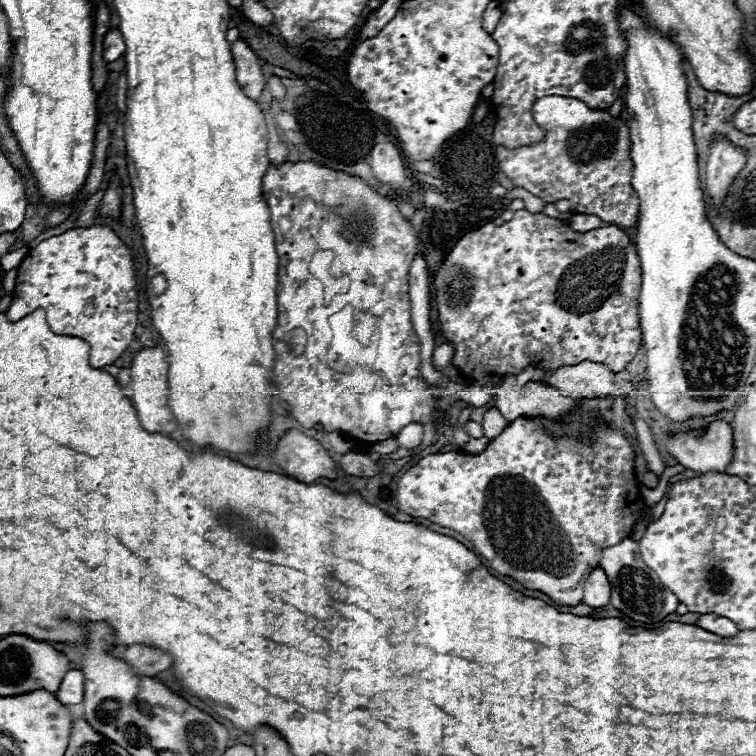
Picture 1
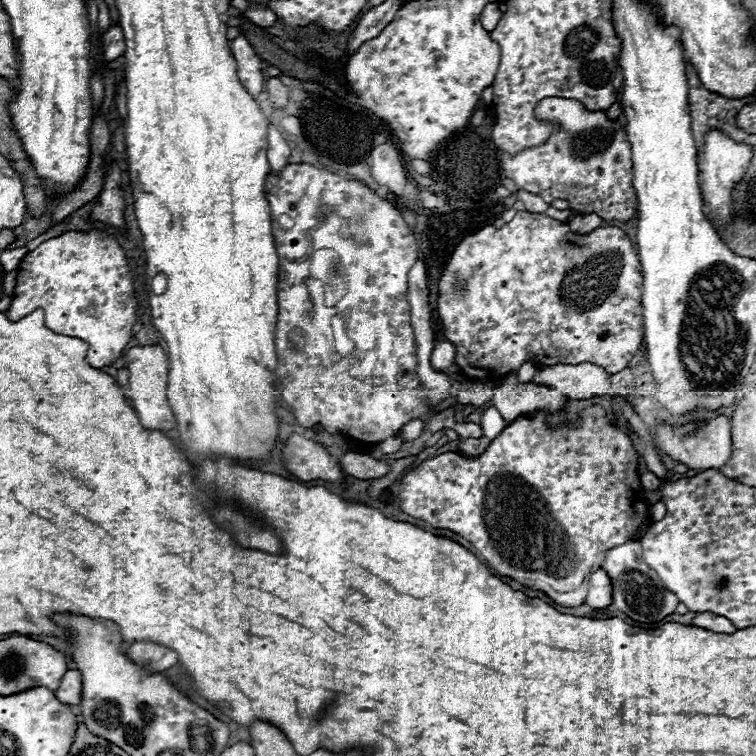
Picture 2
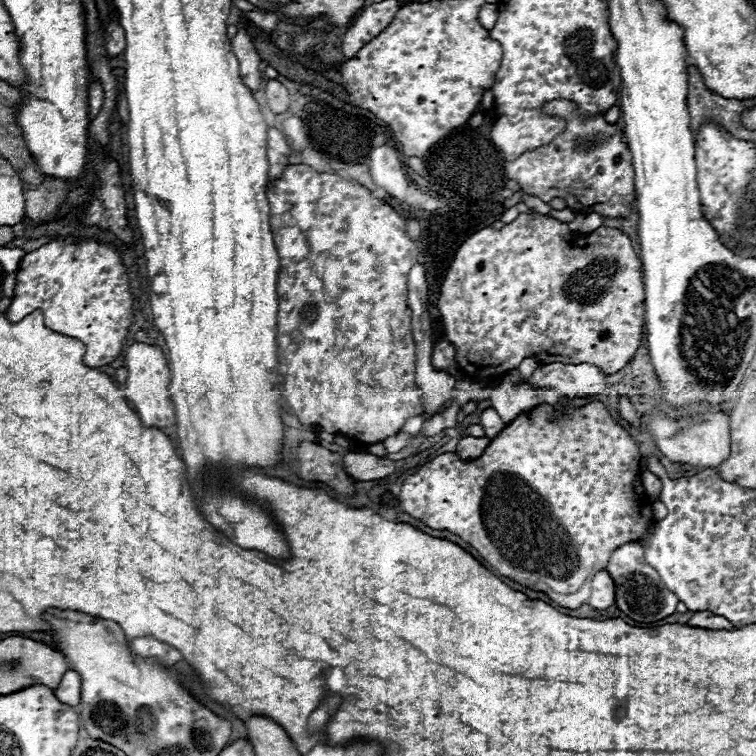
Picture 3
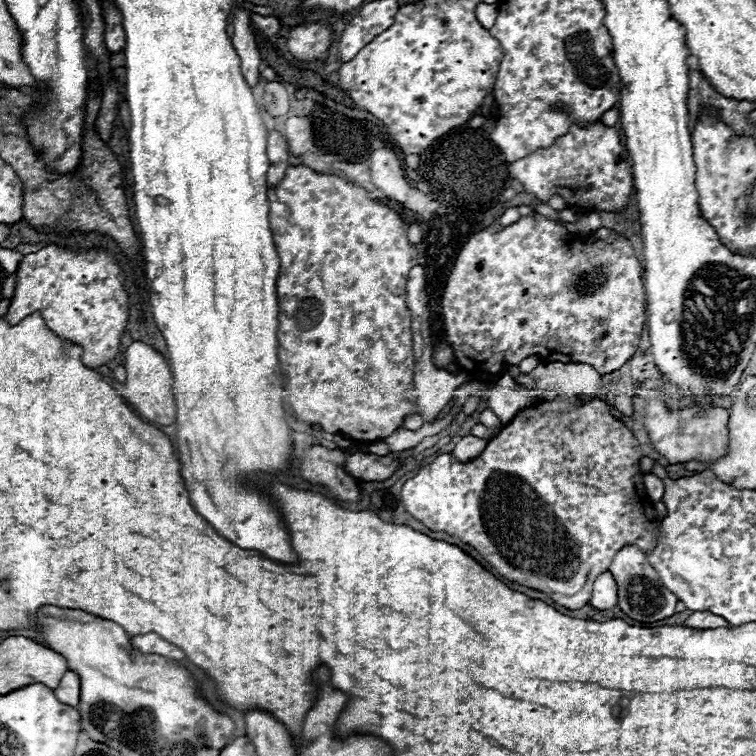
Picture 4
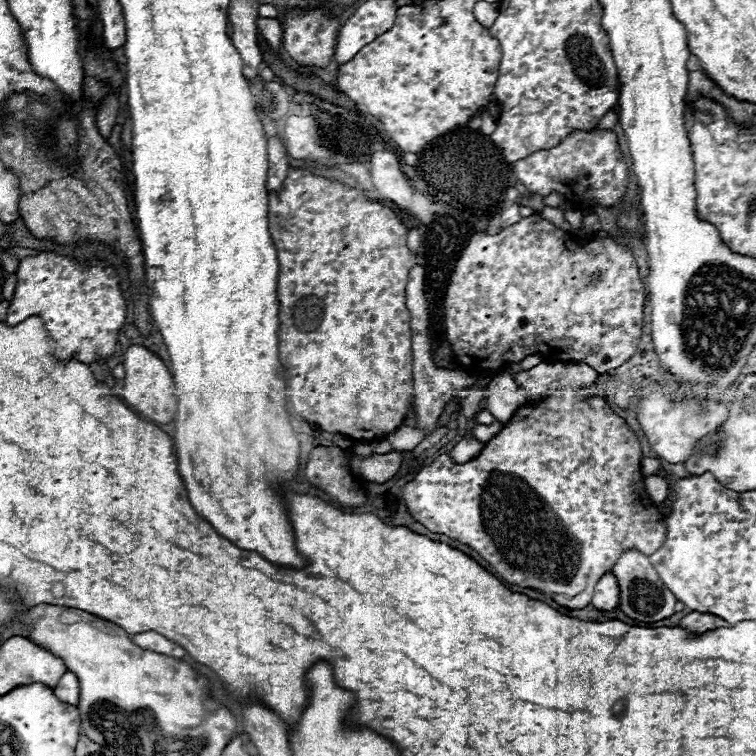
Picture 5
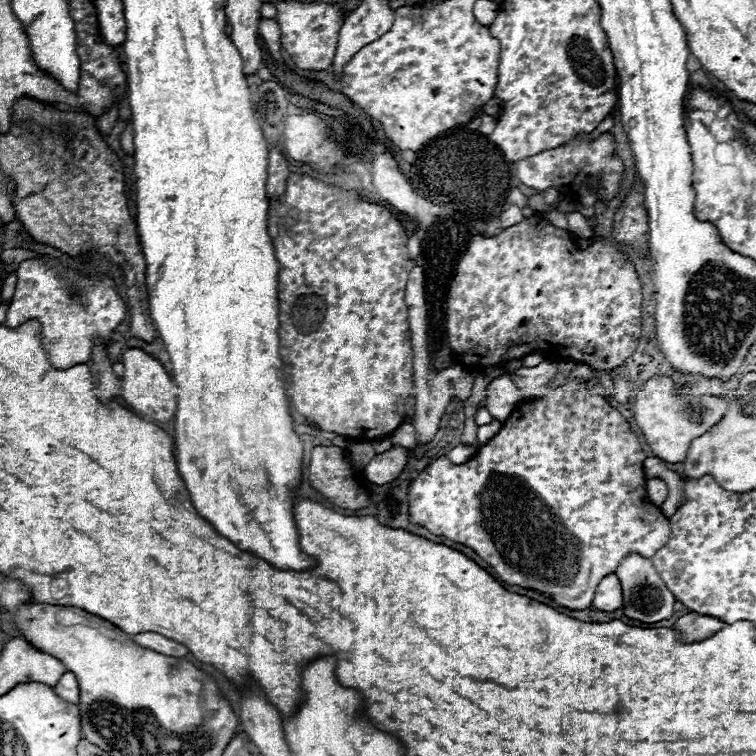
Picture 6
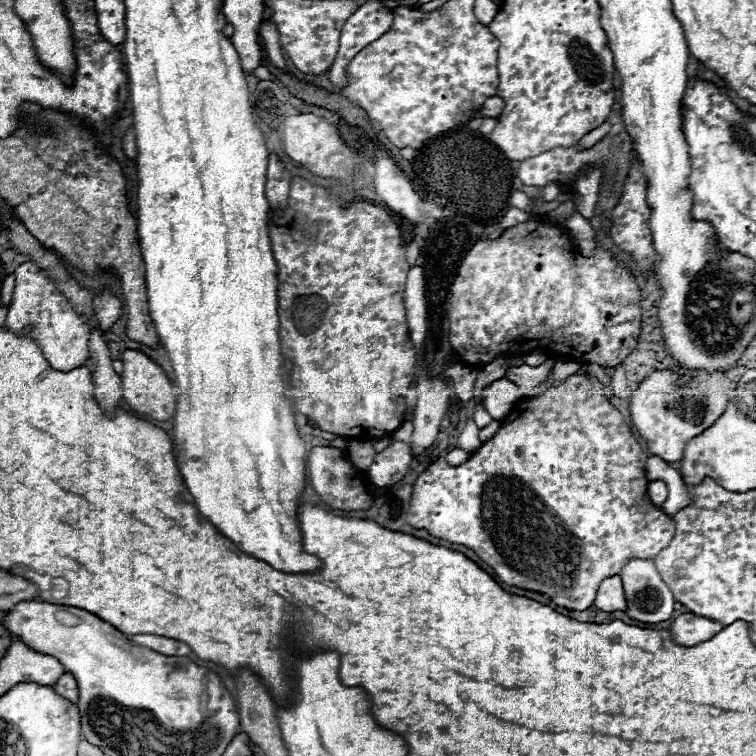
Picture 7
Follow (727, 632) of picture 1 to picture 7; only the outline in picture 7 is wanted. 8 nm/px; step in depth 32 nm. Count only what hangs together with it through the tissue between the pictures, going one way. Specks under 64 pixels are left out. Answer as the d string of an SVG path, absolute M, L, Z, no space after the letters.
M682 614L670 626L674 640L684 646L704 642L704 640L712 638L714 634L718 634L722 628L724 628L722 624L718 624L714 620L706 620L704 616L696 616L696 614Z

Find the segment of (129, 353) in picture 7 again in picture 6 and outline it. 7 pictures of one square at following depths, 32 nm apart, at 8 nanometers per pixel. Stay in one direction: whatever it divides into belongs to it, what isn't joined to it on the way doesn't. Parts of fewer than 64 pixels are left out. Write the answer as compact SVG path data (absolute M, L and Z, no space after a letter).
M128 348L122 356L122 364L124 376L120 396L124 398L124 402L146 418L152 418L156 422L170 422L176 414L176 386L168 376L166 368L156 358L146 354L142 348Z

